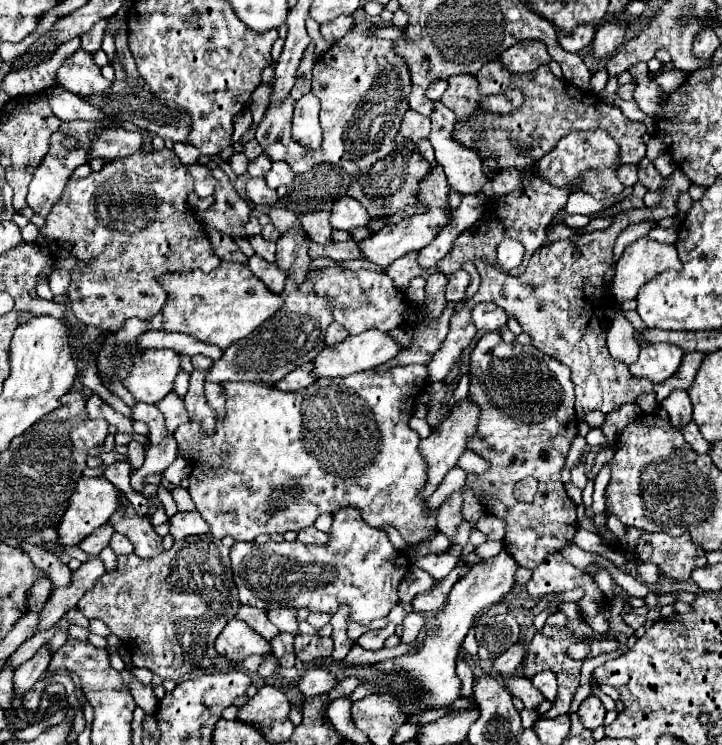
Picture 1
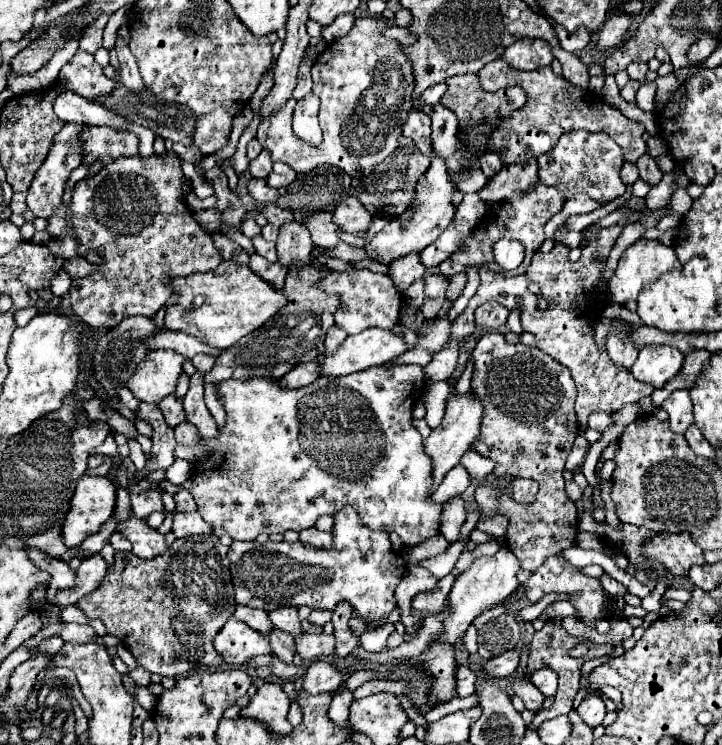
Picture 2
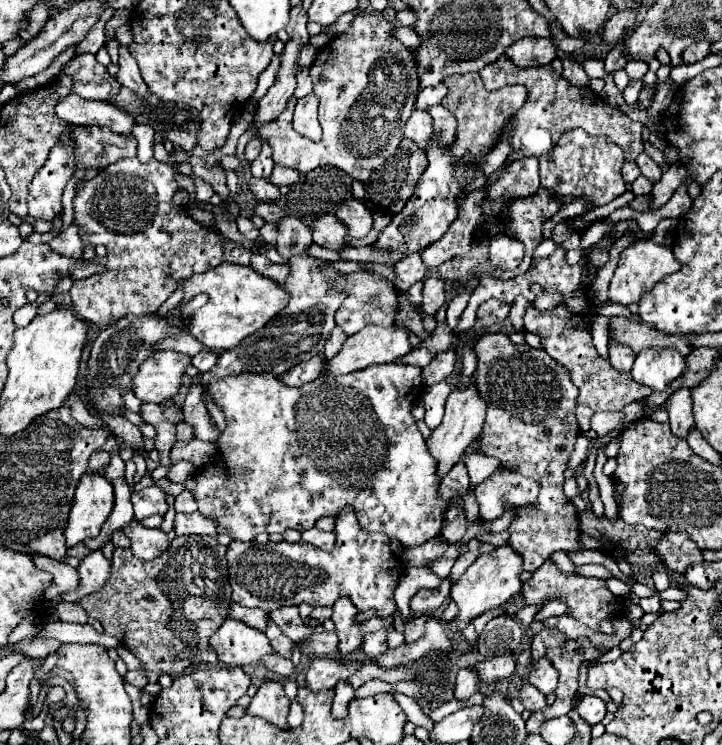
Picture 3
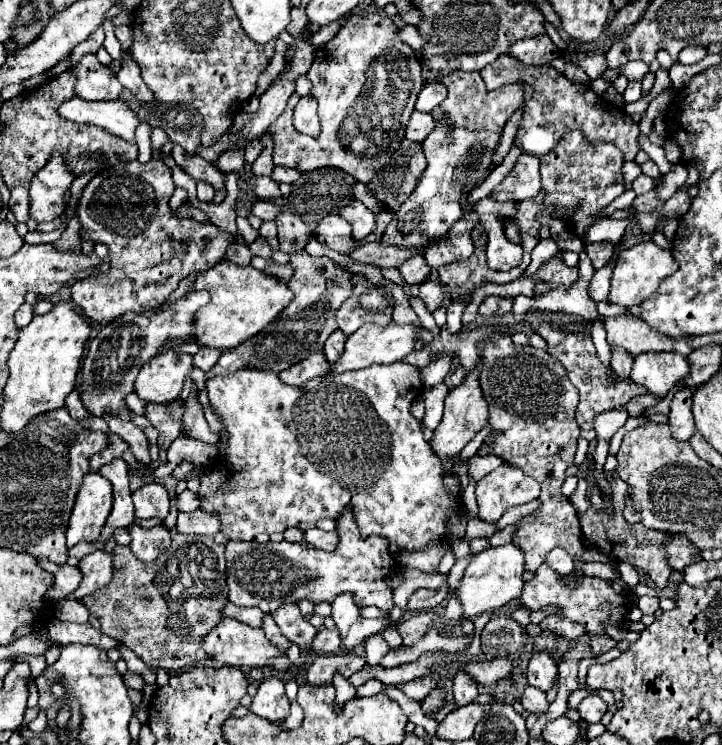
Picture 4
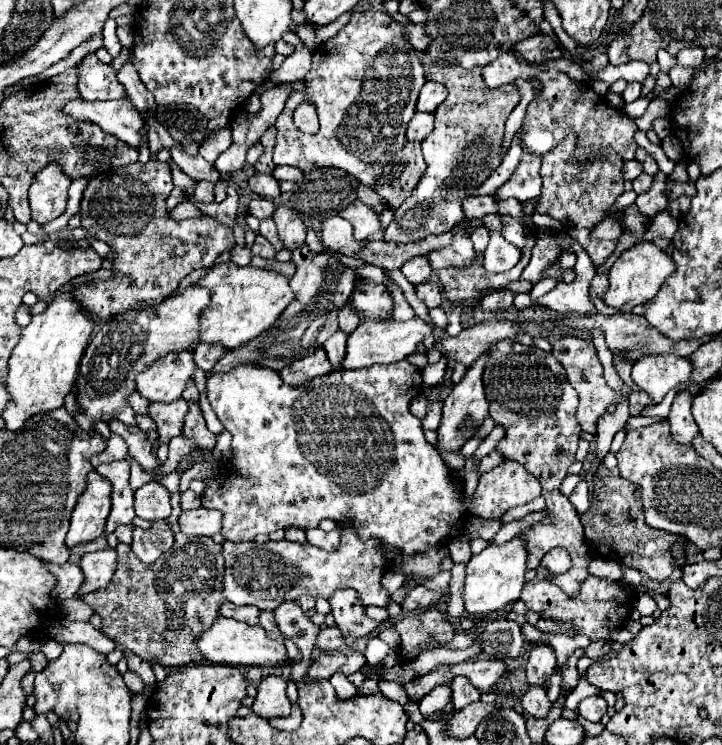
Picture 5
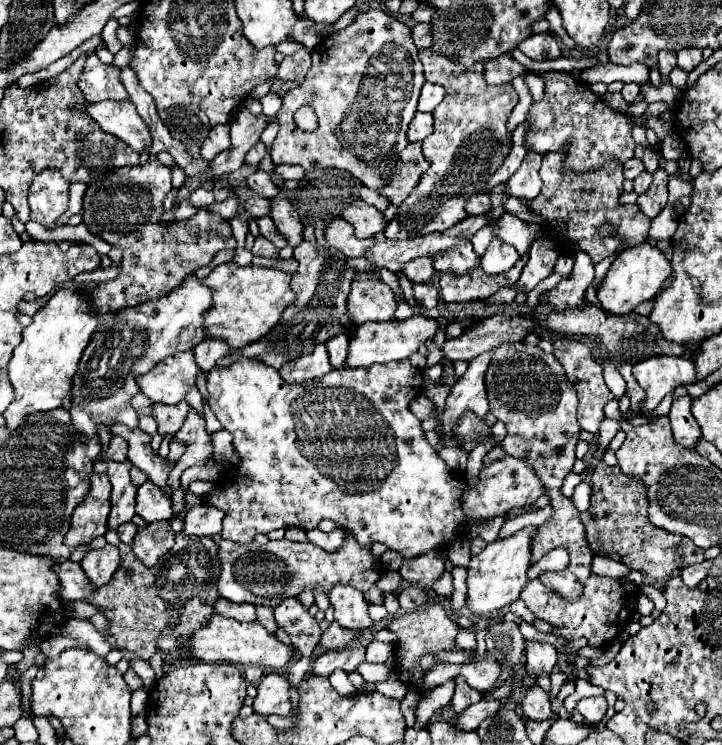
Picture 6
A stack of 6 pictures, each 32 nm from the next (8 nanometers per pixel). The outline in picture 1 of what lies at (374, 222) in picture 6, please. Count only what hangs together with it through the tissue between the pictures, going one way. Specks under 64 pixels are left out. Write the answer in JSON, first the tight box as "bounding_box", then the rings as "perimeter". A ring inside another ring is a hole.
{"bounding_box":[332,196,370,230],"perimeter":[[[344,196],[340,200],[334,202],[332,206],[332,226],[338,228],[338,230],[352,230],[352,228],[358,228],[358,226],[366,226],[370,222],[370,216],[366,212],[366,208],[350,198],[350,196]]]}

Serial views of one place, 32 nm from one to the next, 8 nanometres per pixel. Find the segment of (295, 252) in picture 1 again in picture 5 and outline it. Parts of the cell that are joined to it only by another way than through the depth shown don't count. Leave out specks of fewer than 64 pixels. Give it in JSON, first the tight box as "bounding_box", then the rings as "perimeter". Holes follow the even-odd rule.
{"bounding_box":[272,204,306,250],"perimeter":[[[276,204],[276,210],[274,210],[274,216],[272,220],[276,222],[278,226],[278,236],[282,238],[284,246],[288,250],[296,250],[300,244],[304,244],[304,238],[306,238],[306,226],[304,222],[300,220],[298,212],[288,208],[286,204]]]}

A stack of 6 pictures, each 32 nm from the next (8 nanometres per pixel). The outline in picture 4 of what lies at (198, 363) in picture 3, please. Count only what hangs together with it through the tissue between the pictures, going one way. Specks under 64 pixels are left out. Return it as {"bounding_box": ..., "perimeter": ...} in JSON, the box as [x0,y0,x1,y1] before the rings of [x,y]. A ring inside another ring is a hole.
{"bounding_box":[194,344,222,372],"perimeter":[[[200,344],[200,350],[194,354],[194,366],[204,370],[204,372],[208,372],[216,364],[220,354],[222,354],[220,348],[210,348],[210,346]]]}

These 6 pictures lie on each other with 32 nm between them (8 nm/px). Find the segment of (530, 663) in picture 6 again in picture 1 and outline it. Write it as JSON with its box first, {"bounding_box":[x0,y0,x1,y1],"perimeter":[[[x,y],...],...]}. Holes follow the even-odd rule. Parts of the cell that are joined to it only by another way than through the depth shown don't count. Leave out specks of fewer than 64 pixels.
{"bounding_box":[530,670,556,702],"perimeter":[[[544,670],[544,672],[538,672],[536,676],[532,676],[530,680],[544,694],[546,700],[552,702],[556,698],[556,674],[554,672]]]}

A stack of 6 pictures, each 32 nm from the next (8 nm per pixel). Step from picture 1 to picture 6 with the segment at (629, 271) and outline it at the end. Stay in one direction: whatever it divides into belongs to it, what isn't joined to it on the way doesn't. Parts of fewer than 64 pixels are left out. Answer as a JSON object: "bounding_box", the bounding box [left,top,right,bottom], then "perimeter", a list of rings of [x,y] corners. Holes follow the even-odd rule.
{"bounding_box":[596,242,672,314],"perimeter":[[[644,242],[644,244],[638,244],[638,246],[626,248],[624,252],[620,252],[620,256],[616,256],[616,260],[612,262],[610,270],[606,272],[602,284],[598,286],[596,294],[598,294],[602,308],[608,314],[628,314],[638,304],[642,304],[644,300],[654,298],[658,294],[662,282],[670,274],[672,274],[672,266],[666,260],[666,256],[658,248]]]}

